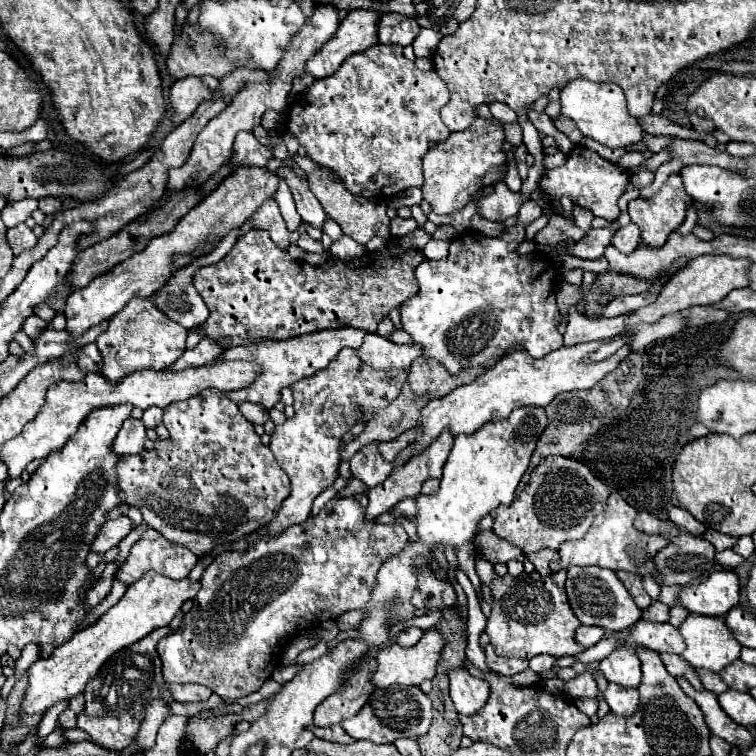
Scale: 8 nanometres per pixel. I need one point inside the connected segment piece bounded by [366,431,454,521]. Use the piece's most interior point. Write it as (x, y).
(405, 481)

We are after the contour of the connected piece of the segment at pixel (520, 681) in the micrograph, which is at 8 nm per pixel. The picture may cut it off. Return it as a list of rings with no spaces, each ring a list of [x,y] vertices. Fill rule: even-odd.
[[[526,669],[524,673],[518,673],[512,679],[514,679],[514,685],[518,685],[518,687],[530,687],[530,685],[540,681],[540,677],[532,669]]]

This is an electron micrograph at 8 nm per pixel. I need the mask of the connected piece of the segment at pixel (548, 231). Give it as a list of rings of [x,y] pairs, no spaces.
[[[552,215],[548,225],[536,233],[536,243],[540,245],[550,245],[550,247],[556,247],[558,243],[564,243],[564,241],[578,241],[586,235],[584,229],[576,227],[572,221],[568,221],[566,217],[562,215]]]

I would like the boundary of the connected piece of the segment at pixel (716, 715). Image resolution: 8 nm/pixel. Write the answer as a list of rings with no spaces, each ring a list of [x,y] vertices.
[[[676,678],[679,686],[686,695],[696,701],[696,705],[702,709],[706,725],[710,727],[712,735],[736,745],[736,747],[750,747],[754,745],[754,737],[750,731],[738,723],[734,723],[718,705],[718,699],[710,691],[696,691],[684,678]]]

